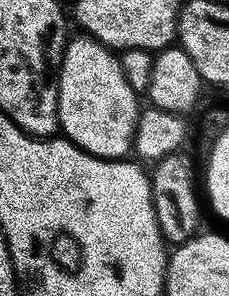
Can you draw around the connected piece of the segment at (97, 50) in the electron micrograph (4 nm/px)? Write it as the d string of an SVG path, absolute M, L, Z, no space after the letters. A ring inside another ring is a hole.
M78 34L78 39L70 38L61 53L61 69L57 76L57 112L61 118L59 124L64 138L81 150L97 156L98 159L124 160L134 146L137 129L139 106L138 92L127 81L121 68L120 58L98 39L89 38L88 34Z

